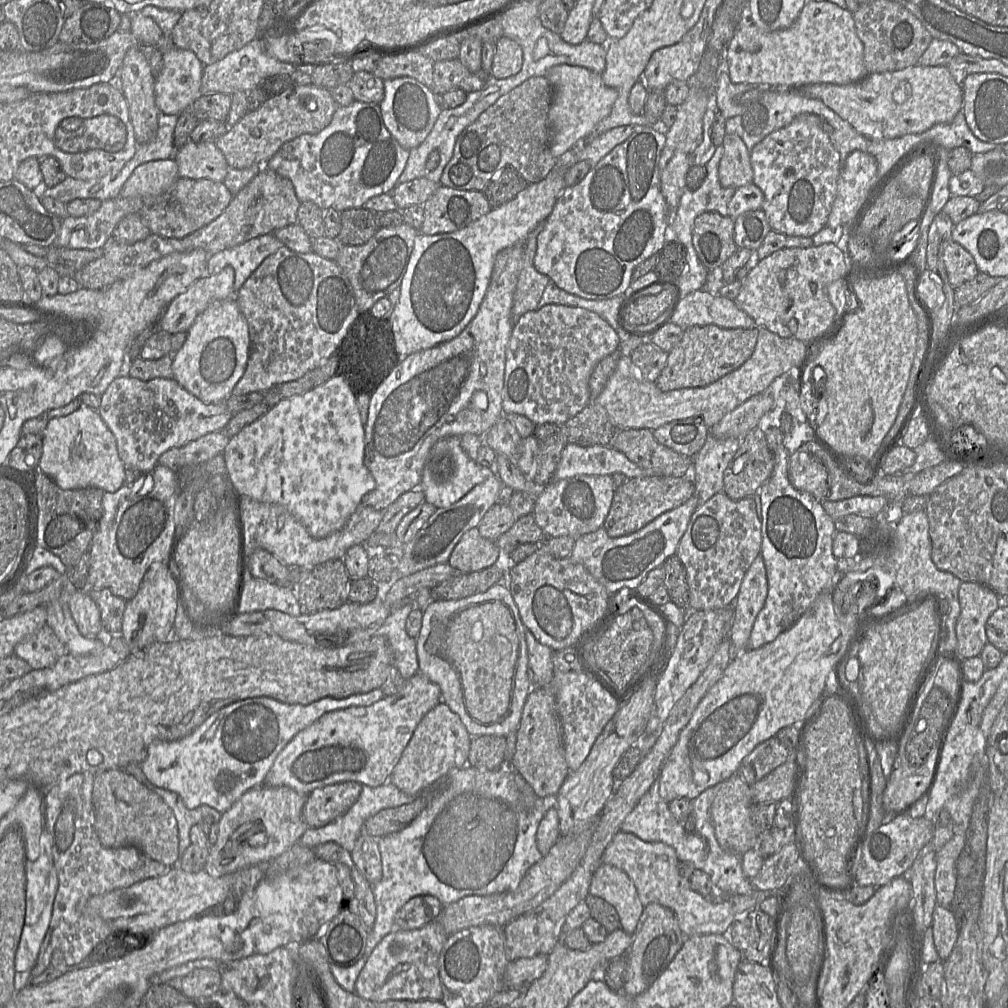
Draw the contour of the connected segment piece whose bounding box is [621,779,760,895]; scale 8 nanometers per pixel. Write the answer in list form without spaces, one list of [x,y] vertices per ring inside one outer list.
[[[657,779],[627,815],[621,825],[621,831],[634,834],[645,842],[662,842],[671,846],[675,849],[680,862],[690,862],[696,869],[706,872],[718,892],[727,895],[750,895],[760,892],[754,889],[750,879],[744,875],[741,857],[725,851],[718,843],[711,821],[714,797],[715,787],[710,787],[692,800],[685,829],[683,823],[673,817],[669,803],[659,794],[659,779]]]

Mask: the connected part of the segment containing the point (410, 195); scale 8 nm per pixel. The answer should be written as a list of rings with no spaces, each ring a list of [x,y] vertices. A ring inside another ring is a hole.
[[[423,177],[397,184],[391,194],[397,205],[397,210],[402,210],[413,205],[423,205],[439,186],[441,186],[440,183]]]

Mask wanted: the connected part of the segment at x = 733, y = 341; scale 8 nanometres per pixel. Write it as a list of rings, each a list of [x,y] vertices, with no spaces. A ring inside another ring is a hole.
[[[716,325],[687,328],[681,341],[668,352],[667,364],[655,383],[662,391],[707,386],[747,361],[755,349],[757,337],[758,328],[724,329]]]

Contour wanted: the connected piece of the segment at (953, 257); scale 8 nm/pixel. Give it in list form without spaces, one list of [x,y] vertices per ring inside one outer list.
[[[953,240],[942,245],[942,260],[953,288],[974,279],[979,273],[971,254]]]

